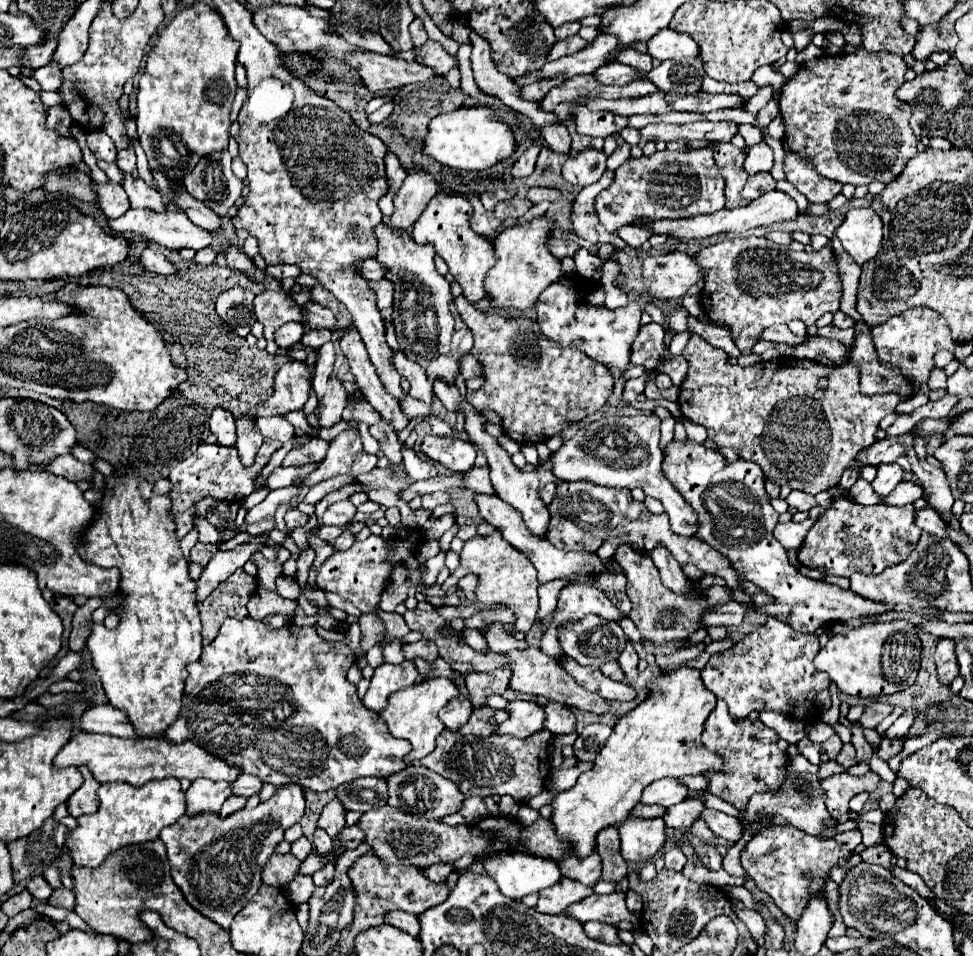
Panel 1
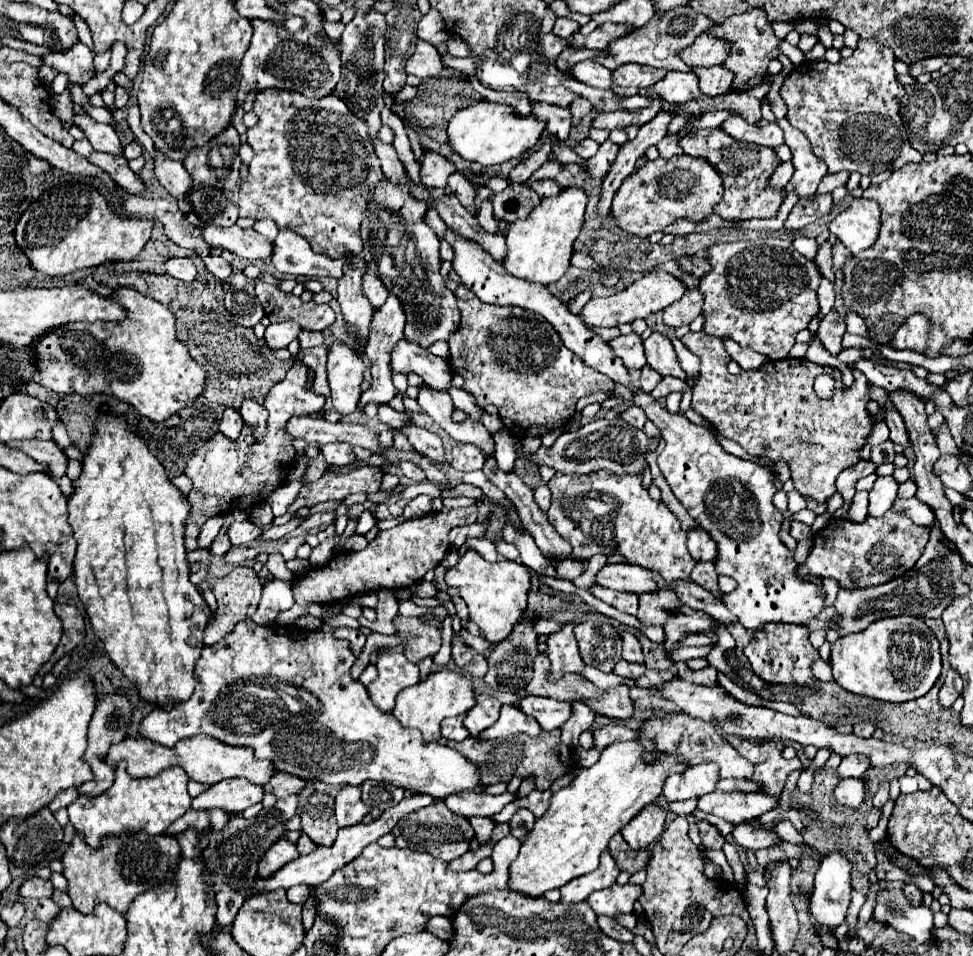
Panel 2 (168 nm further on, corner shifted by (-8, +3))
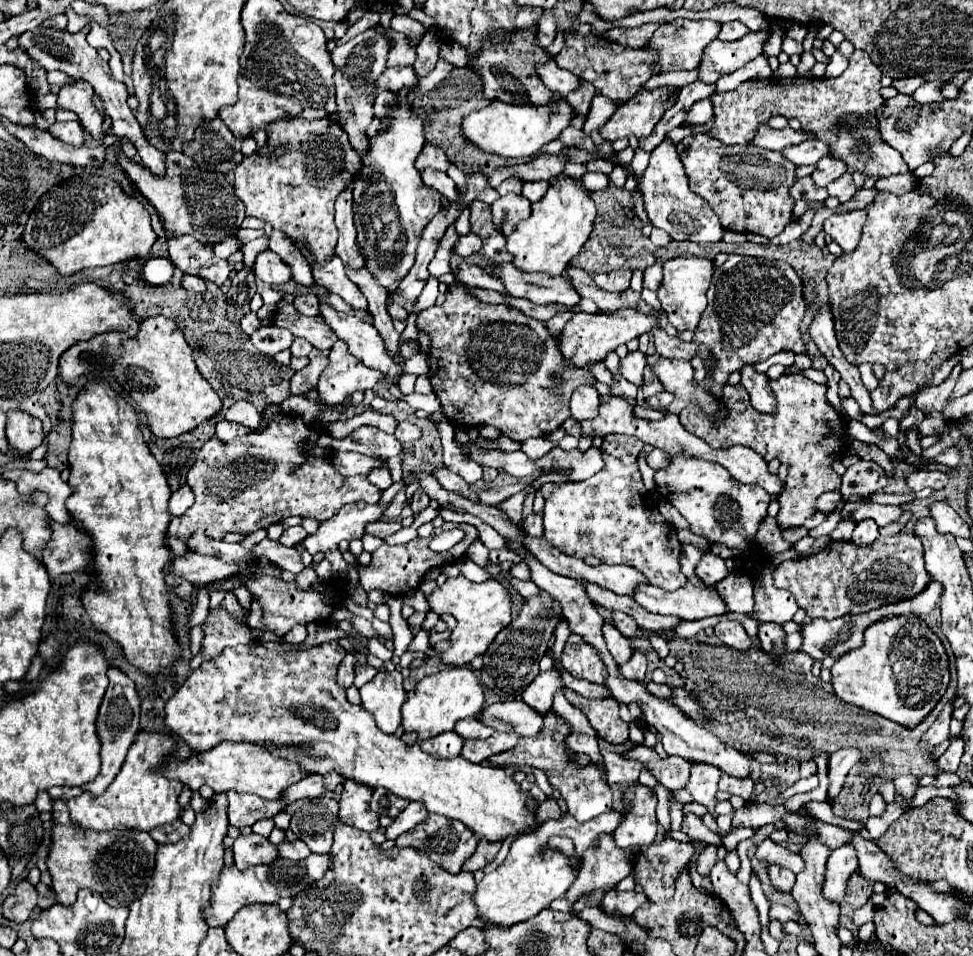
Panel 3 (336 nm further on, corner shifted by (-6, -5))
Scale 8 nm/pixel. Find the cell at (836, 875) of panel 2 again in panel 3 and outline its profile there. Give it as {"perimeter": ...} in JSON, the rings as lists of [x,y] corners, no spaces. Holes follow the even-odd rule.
{"perimeter":[[[843,845],[831,851],[825,863],[825,881],[823,895],[835,903],[841,903],[847,891],[847,881],[857,871],[857,855],[851,845]]]}

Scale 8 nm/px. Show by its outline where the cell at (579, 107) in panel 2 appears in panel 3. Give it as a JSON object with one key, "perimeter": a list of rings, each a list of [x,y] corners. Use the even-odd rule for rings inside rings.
{"perimeter":[[[583,83],[579,91],[575,91],[575,93],[571,93],[571,95],[567,97],[567,103],[573,107],[573,111],[575,111],[577,115],[587,115],[589,107],[591,107],[591,99],[593,99],[593,95],[595,95],[593,85]]]}

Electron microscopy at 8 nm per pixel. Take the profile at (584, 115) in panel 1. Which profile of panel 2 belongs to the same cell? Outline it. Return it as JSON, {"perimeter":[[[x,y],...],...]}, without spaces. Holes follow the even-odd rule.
{"perimeter":[[[653,93],[653,107],[647,109],[639,109],[639,111],[611,111],[611,113],[599,113],[599,117],[595,117],[593,127],[597,129],[625,129],[629,125],[643,125],[647,121],[651,121],[657,113],[661,111],[661,97]]]}

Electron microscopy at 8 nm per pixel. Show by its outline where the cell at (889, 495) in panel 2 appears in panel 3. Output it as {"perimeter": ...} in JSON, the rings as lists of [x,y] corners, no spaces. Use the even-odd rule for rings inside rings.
{"perimeter":[[[865,519],[865,521],[857,523],[851,541],[859,543],[859,545],[867,545],[867,543],[873,543],[877,539],[877,535],[879,535],[879,525],[873,519]]]}

